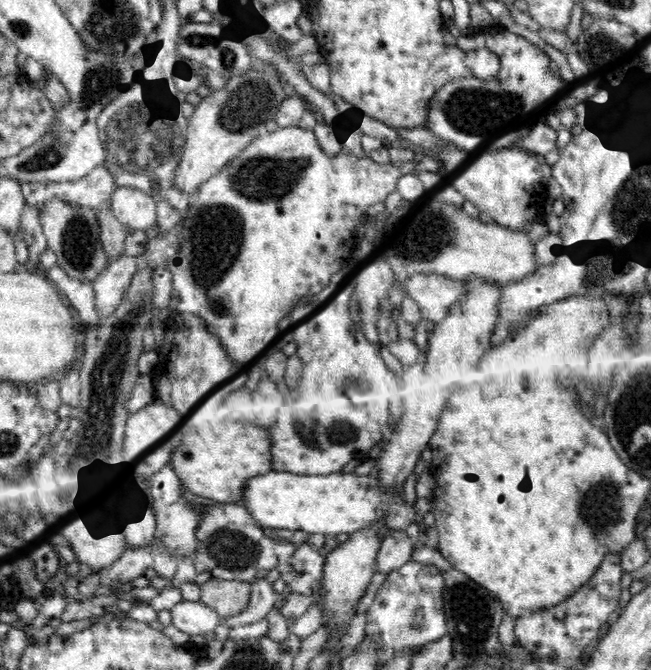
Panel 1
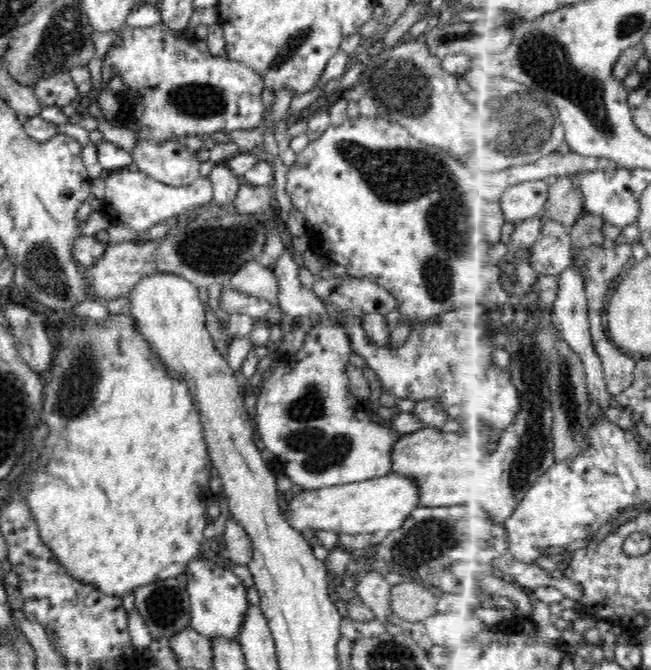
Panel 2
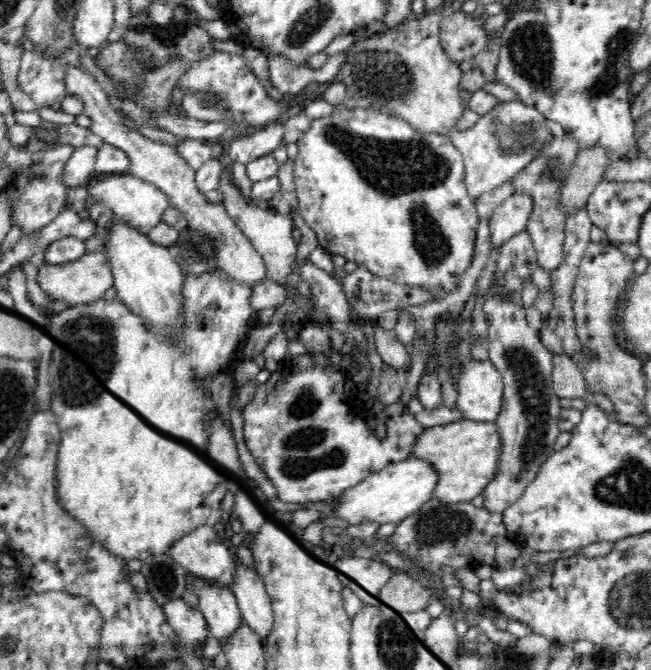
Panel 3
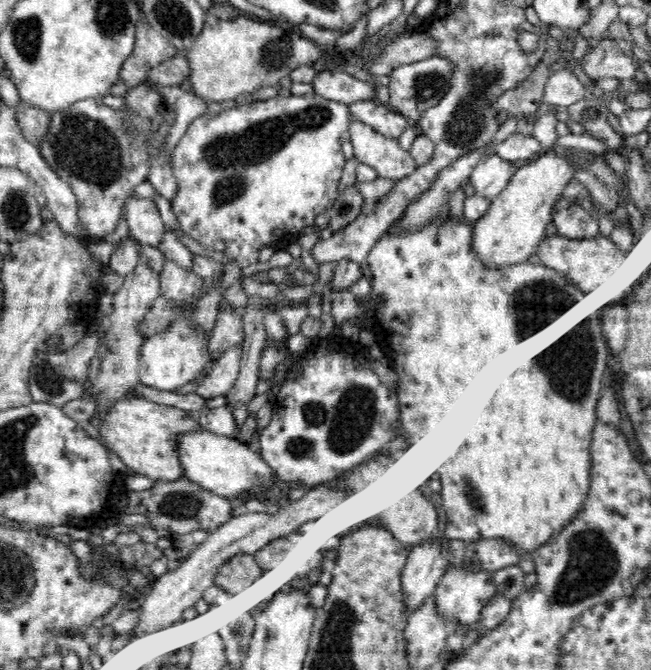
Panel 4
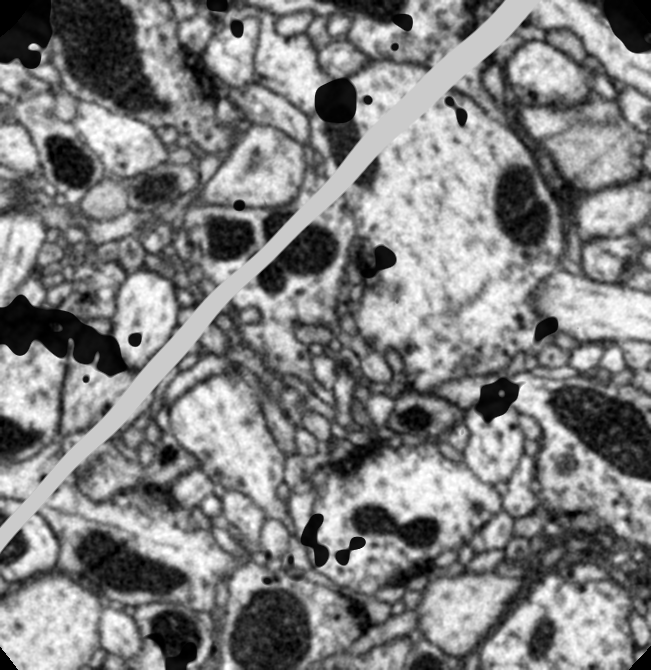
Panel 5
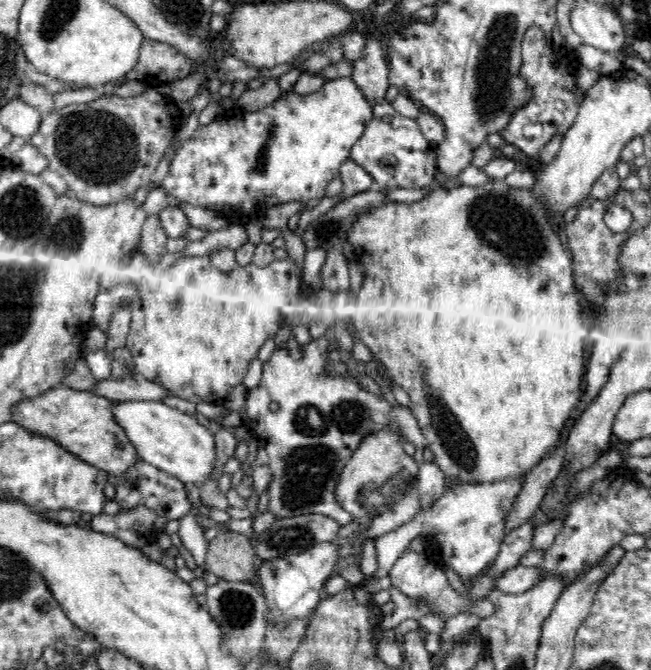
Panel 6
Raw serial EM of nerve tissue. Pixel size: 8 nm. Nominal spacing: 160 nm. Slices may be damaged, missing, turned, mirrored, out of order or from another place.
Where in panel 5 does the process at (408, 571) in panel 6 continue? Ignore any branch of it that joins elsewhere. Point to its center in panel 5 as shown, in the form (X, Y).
(229, 53)

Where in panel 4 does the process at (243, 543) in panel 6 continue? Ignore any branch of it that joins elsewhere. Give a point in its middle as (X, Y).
(236, 577)

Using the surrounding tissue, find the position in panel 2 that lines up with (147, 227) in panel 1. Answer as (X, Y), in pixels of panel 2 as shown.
(515, 214)

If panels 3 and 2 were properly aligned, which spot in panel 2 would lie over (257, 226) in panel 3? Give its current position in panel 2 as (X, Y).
(259, 228)

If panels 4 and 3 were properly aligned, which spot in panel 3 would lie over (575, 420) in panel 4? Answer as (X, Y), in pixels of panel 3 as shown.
(81, 413)

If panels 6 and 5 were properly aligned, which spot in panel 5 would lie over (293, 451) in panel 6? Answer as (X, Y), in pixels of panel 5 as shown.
(226, 256)

